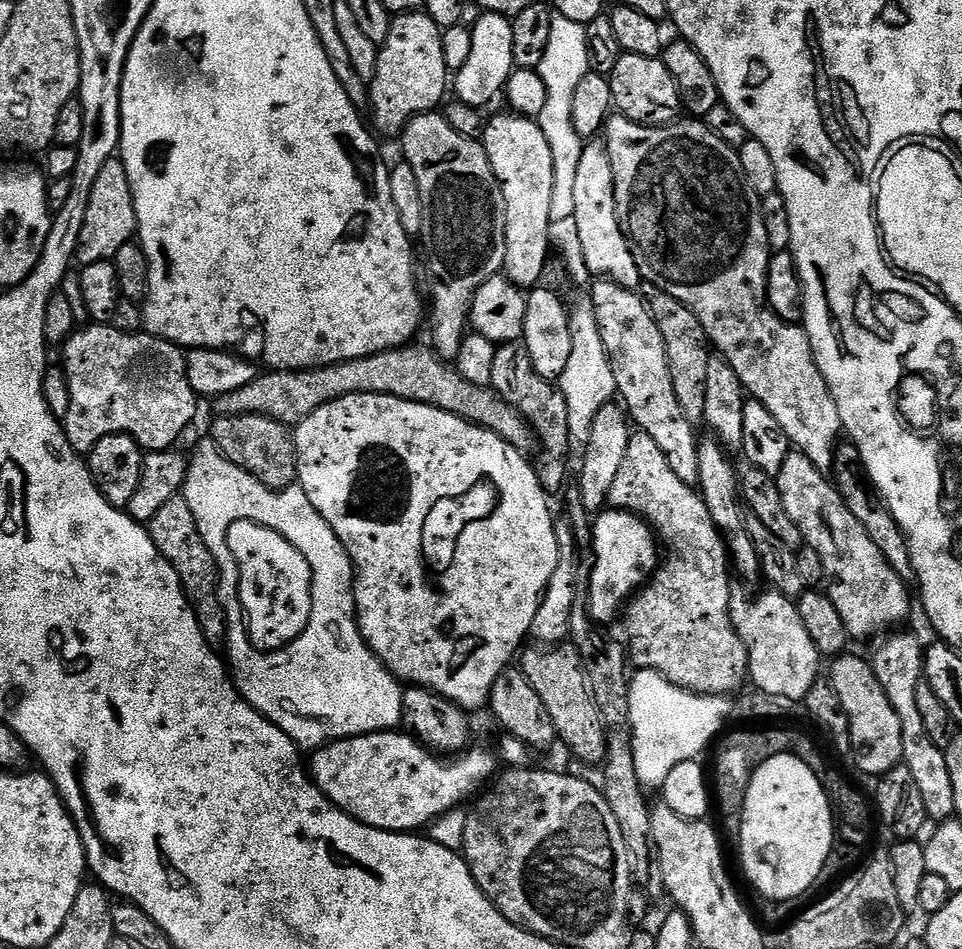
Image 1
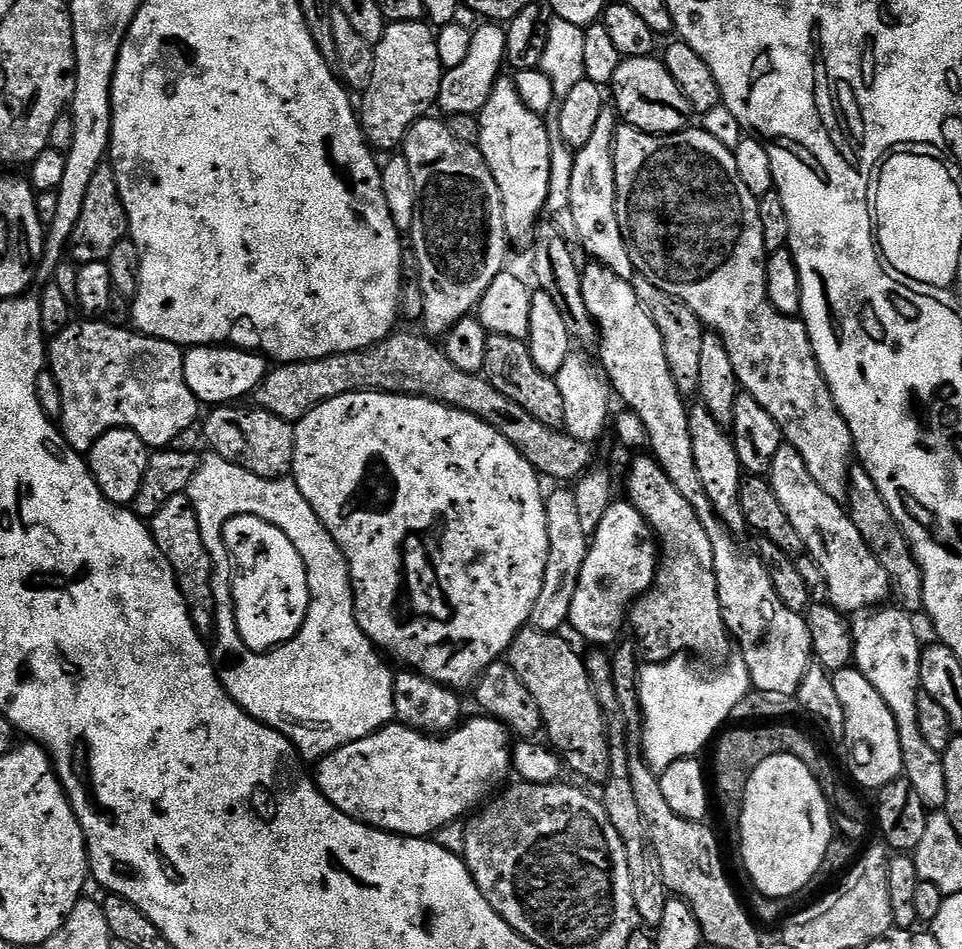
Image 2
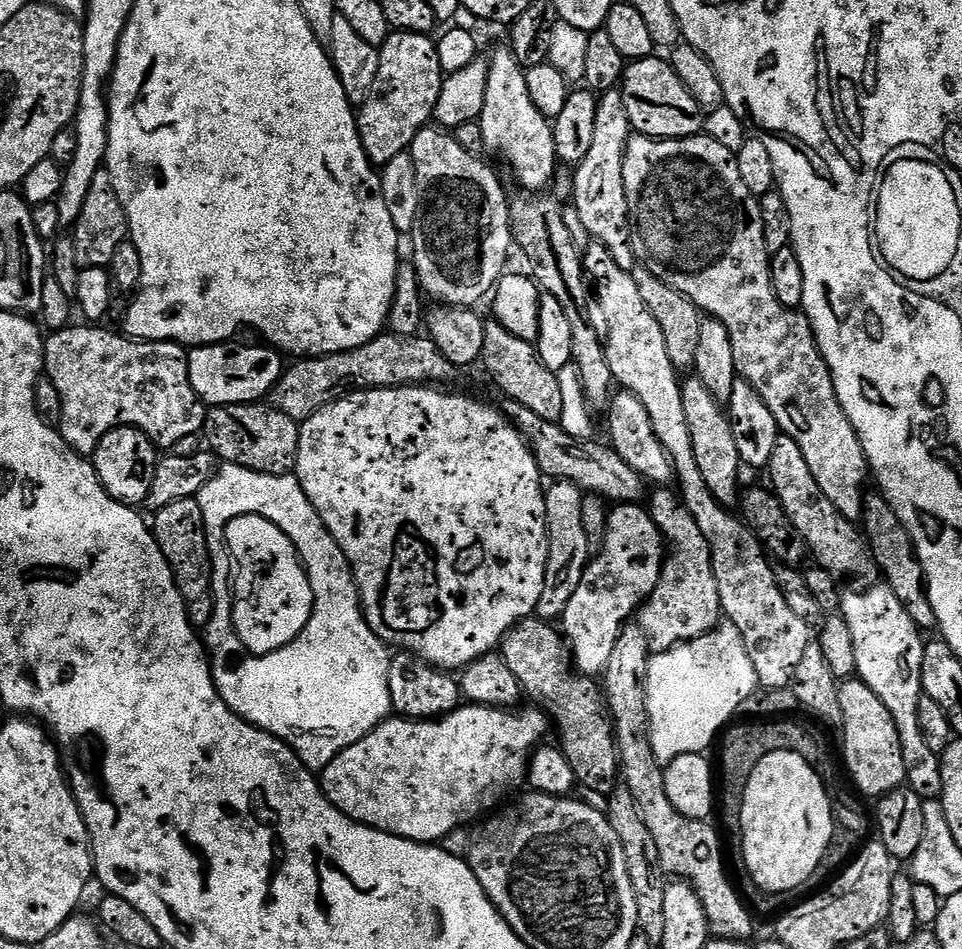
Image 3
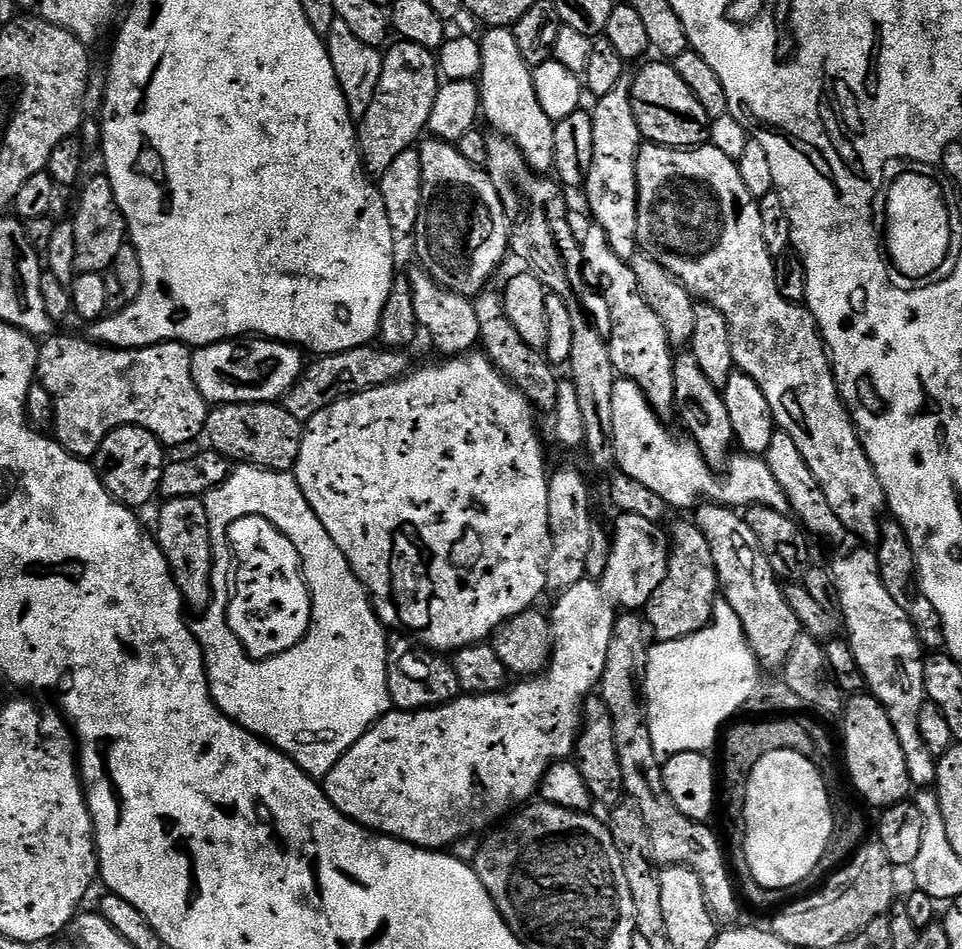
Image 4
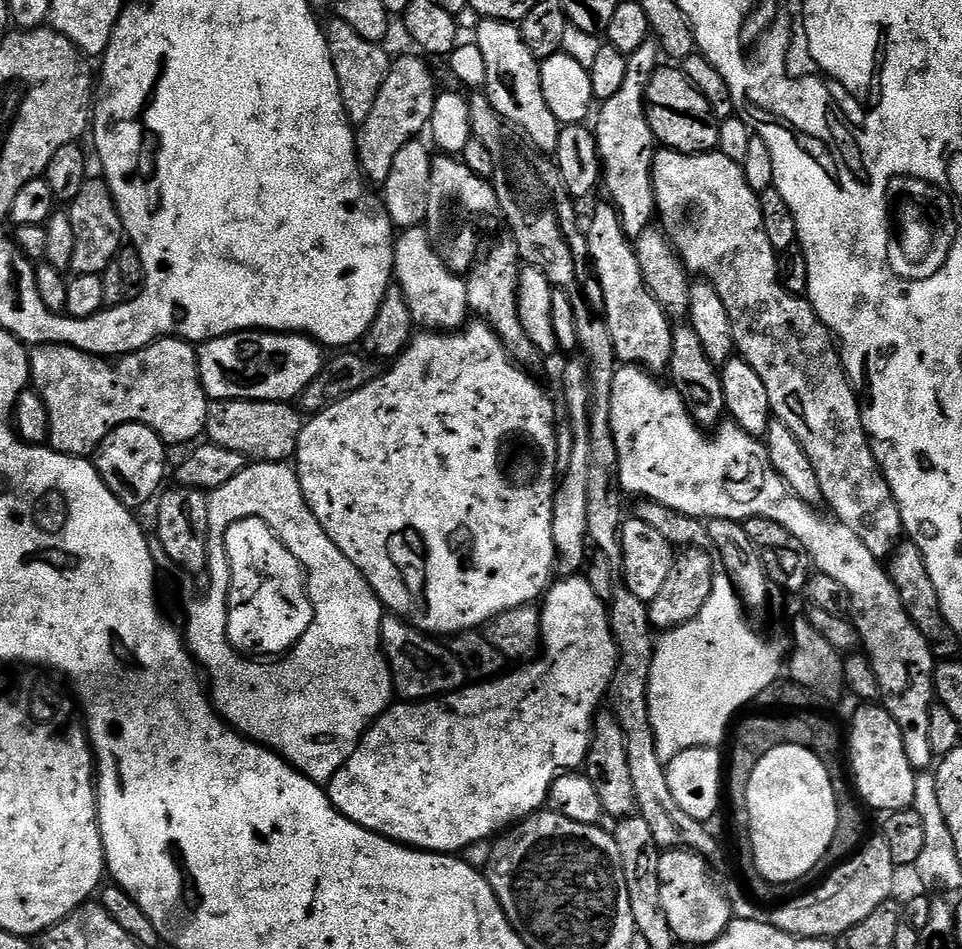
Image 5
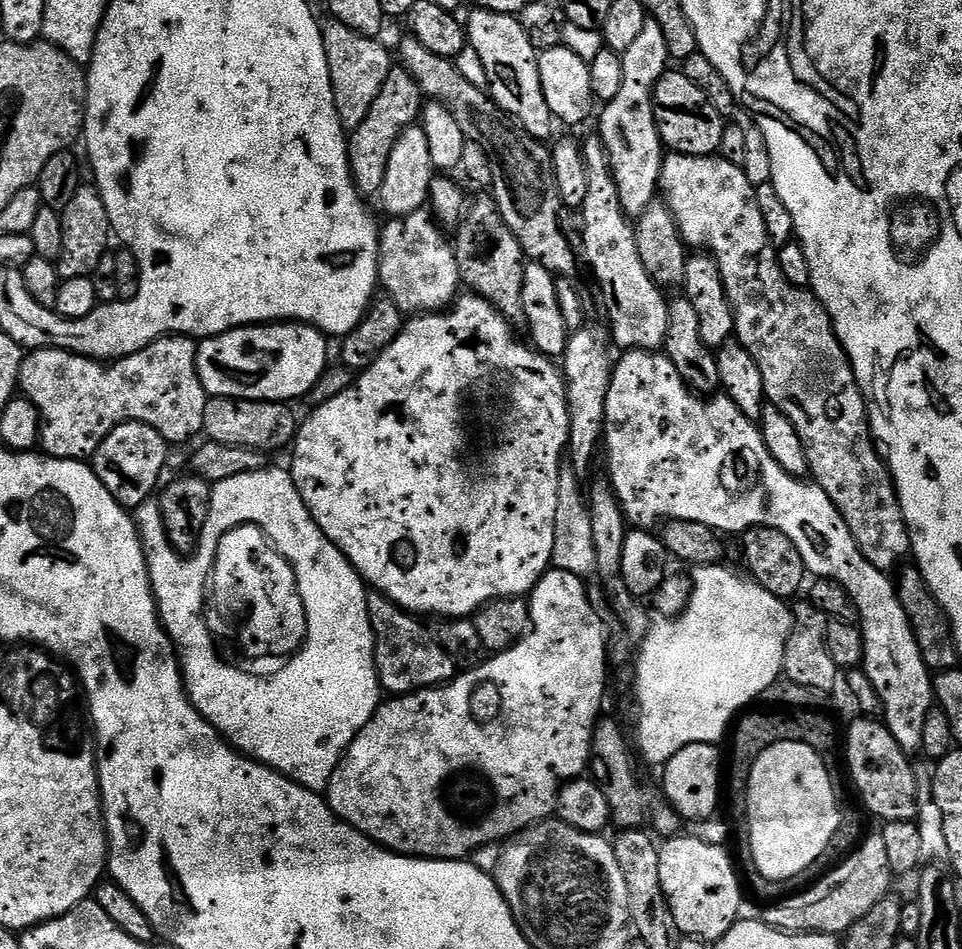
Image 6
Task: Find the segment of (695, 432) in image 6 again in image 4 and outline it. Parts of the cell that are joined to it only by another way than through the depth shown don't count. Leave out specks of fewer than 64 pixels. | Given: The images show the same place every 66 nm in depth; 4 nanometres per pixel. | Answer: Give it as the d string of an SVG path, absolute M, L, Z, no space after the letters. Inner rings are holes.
M617 379L614 386L612 411L614 421L614 450L616 451L616 462L619 471L625 476L634 478L634 482L642 482L642 486L647 486L649 490L654 490L654 494L659 494L667 502L669 509L688 508L688 510L692 510L695 509L697 504L707 498L709 501L718 504L727 504L728 507L737 510L747 510L754 504L761 504L762 506L770 506L779 512L789 511L786 494L782 490L782 486L778 486L774 474L770 474L770 466L767 459L747 454L736 454L728 461L726 471L723 474L717 474L702 458L698 446L691 438L679 440L664 425L667 423L662 419L660 413L655 408L652 408L646 398L646 394L642 394L640 387L632 380ZM864 551L868 552L852 552L830 564L830 571L836 575L840 587L840 612L846 639L862 670L867 691L888 711L890 722L898 734L898 742L902 746L902 754L906 754L906 770L910 774L910 782L917 789L928 790L936 782L938 758L930 754L926 742L922 742L920 729L920 711L926 702L926 652L916 636L916 628L910 618L902 610L902 606L898 606L898 602L890 598L890 590L886 590L880 576L880 563L876 561L875 551Z

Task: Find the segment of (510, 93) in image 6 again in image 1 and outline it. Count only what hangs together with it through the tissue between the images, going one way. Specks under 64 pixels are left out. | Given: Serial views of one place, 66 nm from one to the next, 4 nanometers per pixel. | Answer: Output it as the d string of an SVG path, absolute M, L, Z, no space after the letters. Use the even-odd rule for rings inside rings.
M509 115L496 116L485 123L482 143L504 195L503 275L522 290L531 290L543 281L540 279L543 278L544 267L548 264L548 250L550 251L548 231L552 224L550 198L554 198L554 154L550 154L550 142L546 142L546 134L542 134L535 119L524 115Z

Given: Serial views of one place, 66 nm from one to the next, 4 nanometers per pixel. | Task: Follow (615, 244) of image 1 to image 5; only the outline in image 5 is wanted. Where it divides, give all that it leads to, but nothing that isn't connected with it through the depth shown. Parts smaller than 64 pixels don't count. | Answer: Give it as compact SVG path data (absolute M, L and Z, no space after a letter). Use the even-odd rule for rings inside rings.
M655 39L645 40L634 54L628 57L626 79L621 88L614 94L614 98L603 101L599 105L600 117L594 123L596 133L596 149L600 151L600 167L602 169L602 188L605 188L612 197L610 203L620 216L620 226L624 235L629 238L641 236L654 222L656 213L656 199L652 190L652 158L654 155L654 137L650 130L650 122L644 113L644 95L648 89L650 78L656 72L662 60L662 52Z

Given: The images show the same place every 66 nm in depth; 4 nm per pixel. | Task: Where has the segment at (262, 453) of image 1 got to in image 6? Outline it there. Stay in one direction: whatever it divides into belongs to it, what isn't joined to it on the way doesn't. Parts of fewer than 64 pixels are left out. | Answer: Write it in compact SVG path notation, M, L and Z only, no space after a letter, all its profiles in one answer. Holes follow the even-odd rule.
M214 396L206 402L203 435L222 446L242 446L265 454L276 452L279 448L287 449L295 441L298 431L298 419L288 408L291 407L287 403L278 400L235 400L229 396Z

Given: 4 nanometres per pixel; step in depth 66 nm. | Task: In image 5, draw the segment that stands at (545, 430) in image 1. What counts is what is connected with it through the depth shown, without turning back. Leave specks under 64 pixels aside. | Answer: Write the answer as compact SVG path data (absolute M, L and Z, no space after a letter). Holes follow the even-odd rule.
M511 239L500 240L492 249L485 251L472 266L472 271L466 276L466 298L469 309L476 312L483 323L498 334L502 346L508 351L508 357L514 363L519 364L525 370L533 370L542 363L542 357L538 346L530 342L522 326L522 318L518 318L518 282L520 281L520 270L522 261L520 253L516 251L515 244Z

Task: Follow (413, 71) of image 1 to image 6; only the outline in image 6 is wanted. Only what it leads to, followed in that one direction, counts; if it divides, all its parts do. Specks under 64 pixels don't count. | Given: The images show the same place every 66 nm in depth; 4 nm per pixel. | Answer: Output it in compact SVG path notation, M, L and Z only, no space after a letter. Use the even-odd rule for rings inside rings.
M393 67L392 73L382 86L382 94L374 98L374 106L370 106L370 114L366 114L366 122L362 126L351 129L348 136L348 161L352 171L352 181L365 198L379 197L382 182L386 182L386 166L390 158L390 150L398 142L398 138L407 128L413 127L421 119L426 107L426 97L420 91L418 82L403 67Z

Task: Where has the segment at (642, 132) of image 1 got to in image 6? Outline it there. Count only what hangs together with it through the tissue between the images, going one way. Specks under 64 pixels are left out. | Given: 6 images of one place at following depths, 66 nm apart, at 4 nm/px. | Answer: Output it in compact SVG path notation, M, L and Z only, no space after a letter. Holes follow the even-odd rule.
M668 154L664 157L658 188L664 203L674 214L674 222L685 245L692 250L707 250L715 260L720 271L720 281L726 290L726 298L732 307L732 317L736 323L735 339L746 346L754 362L758 362L758 370L762 370L767 403L782 410L782 414L786 414L786 418L794 422L794 430L798 430L798 438L802 438L802 446L806 450L811 479L819 488L826 490L830 502L834 502L834 506L842 514L866 562L870 562L870 566L874 566L879 572L891 573L895 564L903 565L903 560L909 559L912 539L908 537L908 524L904 521L892 473L888 471L885 457L872 439L864 395L860 393L852 363L836 337L832 320L824 305L815 292L808 288L795 288L793 284L786 282L776 261L777 249L768 241L766 222L762 222L762 210L758 210L756 190L746 178L743 167L734 162L726 162L719 154Z

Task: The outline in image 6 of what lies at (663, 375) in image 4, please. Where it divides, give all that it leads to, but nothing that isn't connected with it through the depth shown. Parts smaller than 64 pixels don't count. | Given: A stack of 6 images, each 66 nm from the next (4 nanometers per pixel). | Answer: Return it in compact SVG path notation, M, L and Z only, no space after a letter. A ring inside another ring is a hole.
M592 138L592 140L584 140L582 144L584 150L584 165L588 167L586 170L586 202L582 209L582 215L584 215L584 228L582 224L582 236L584 232L584 248L582 244L582 256L588 259L588 264L592 267L592 272L596 275L596 280L600 283L600 292L604 295L604 308L608 311L608 324L607 327L610 329L610 340L617 349L620 350L639 350L641 352L655 352L663 349L664 339L666 338L666 322L668 321L668 300L666 299L665 293L659 286L654 283L650 277L646 274L646 266L642 266L642 258L638 258L638 246L636 245L636 234L634 231L634 224L629 217L624 215L622 206L620 205L620 199L618 198L618 186L614 182L612 177L612 167L608 165L608 152L604 149L604 143L599 138Z

